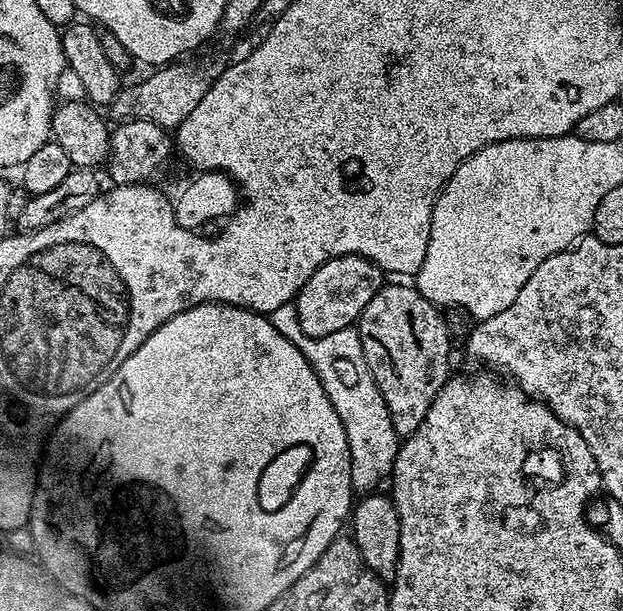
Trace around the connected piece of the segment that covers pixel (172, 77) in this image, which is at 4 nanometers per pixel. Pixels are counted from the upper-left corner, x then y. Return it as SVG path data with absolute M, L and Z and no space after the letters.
M192 55L187 59L177 59L163 67L157 68L149 75L145 81L140 81L137 85L125 84L120 90L120 94L113 99L110 112L116 116L116 119L135 119L141 117L147 121L153 121L162 126L163 129L175 131L182 123L182 119L186 119L186 115L190 115L190 111L194 111L194 107L198 107L202 95L206 95L206 91L210 91L210 87L220 78L222 71L226 67L225 62L215 61L212 57L196 57L200 55Z

